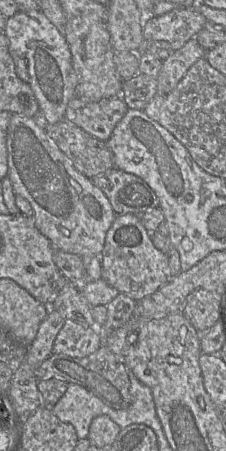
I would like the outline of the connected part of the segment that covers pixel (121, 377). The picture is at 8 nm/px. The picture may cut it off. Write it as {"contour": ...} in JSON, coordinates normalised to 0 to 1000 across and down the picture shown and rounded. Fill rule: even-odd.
{"contour":[[[469,765],[376,794],[323,794],[283,785],[226,785],[164,818],[168,843],[248,838],[345,851],[438,882],[473,900],[553,909],[580,896],[571,820],[540,794],[518,792]]]}

